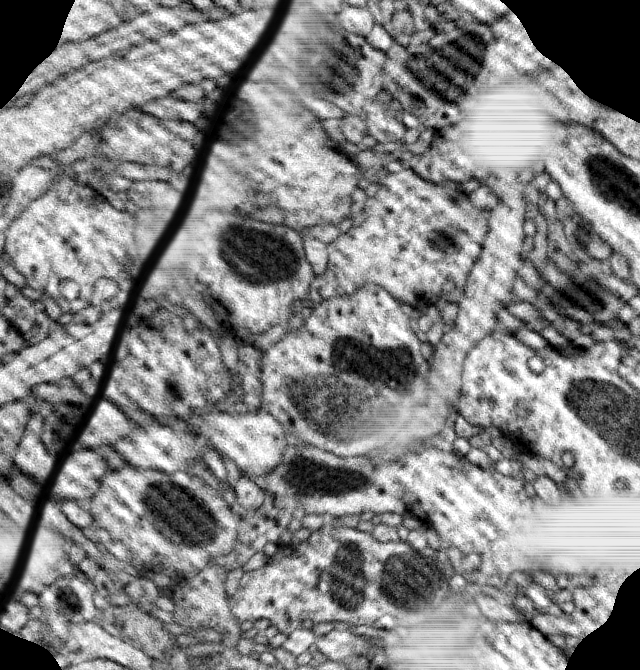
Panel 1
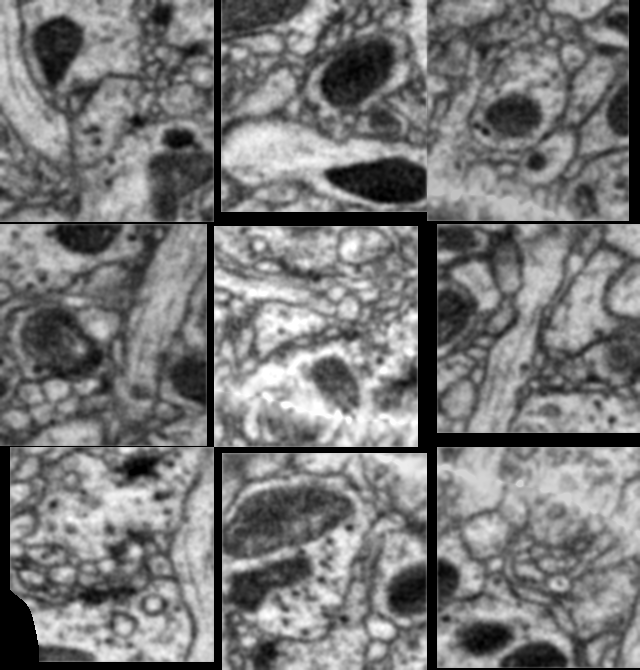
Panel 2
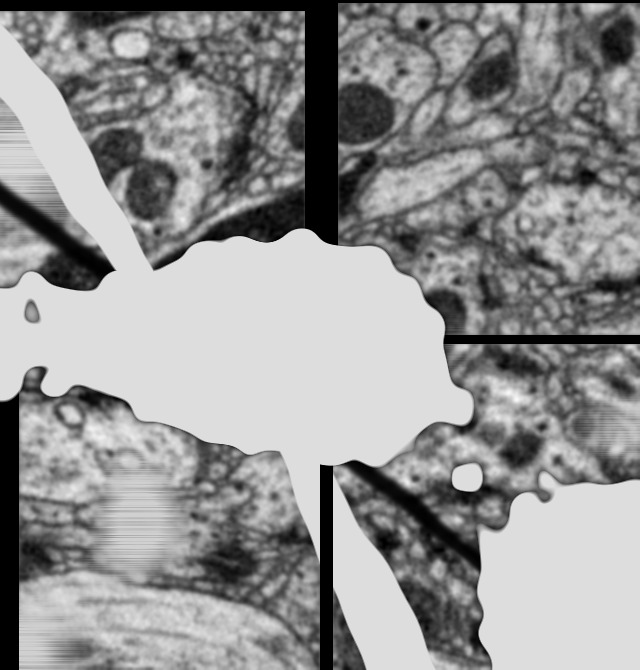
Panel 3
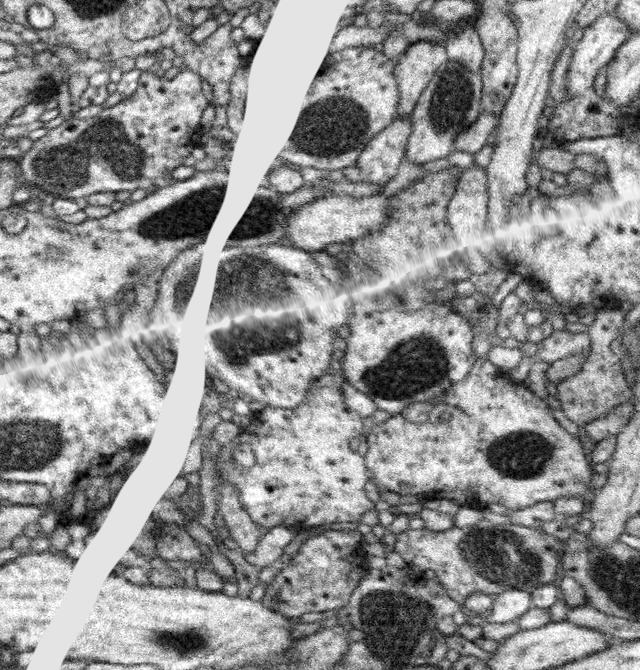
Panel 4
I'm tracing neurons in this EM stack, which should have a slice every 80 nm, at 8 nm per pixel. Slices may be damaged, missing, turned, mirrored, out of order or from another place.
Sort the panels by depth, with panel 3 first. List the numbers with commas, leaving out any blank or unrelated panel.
3, 4, 1, 2

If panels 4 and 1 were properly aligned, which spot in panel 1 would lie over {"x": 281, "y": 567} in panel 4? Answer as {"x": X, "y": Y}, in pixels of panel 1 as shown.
{"x": 496, "y": 176}

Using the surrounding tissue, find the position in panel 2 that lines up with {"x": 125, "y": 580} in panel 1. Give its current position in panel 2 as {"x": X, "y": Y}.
{"x": 512, "y": 28}

